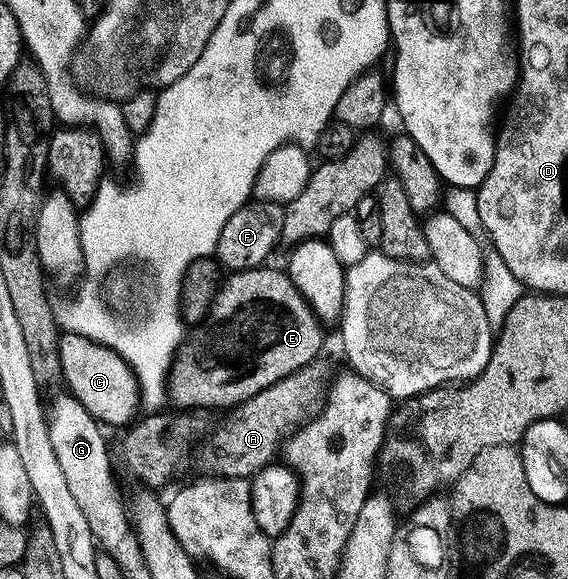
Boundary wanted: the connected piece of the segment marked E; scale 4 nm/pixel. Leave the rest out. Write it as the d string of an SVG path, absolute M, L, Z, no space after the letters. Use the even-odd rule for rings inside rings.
M264 264L255 266L252 270L228 273L198 330L195 346L199 349L199 354L187 350L188 347L180 347L167 375L166 401L172 402L175 405L172 407L179 412L208 412L207 410L223 410L226 406L239 408L244 402L258 399L263 389L320 357L319 349L323 346L325 326L319 321L305 296L297 292L291 277L282 269L274 270L271 264Z

